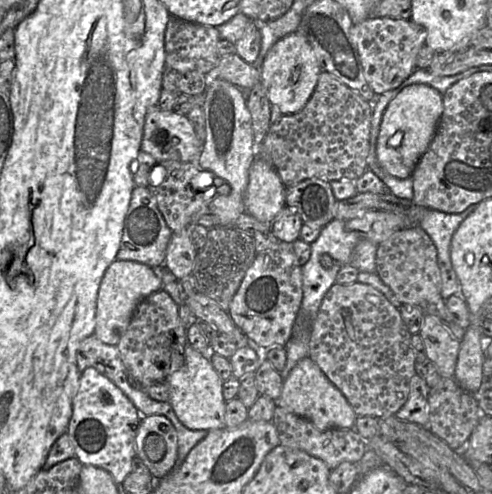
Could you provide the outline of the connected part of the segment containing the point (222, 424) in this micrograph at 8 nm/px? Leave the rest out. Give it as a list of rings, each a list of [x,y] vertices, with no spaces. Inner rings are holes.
[[[188,344],[184,350],[184,365],[176,371],[170,373],[167,378],[170,386],[170,405],[174,409],[178,419],[192,430],[212,430],[226,428],[225,412],[226,400],[223,397],[224,381],[219,377],[210,360],[196,351]]]

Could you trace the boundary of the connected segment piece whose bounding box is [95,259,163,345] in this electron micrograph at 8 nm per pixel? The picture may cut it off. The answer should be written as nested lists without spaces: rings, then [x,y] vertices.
[[[114,260],[99,286],[95,326],[98,339],[105,344],[117,345],[140,301],[160,289],[163,289],[163,283],[152,267],[137,261]]]

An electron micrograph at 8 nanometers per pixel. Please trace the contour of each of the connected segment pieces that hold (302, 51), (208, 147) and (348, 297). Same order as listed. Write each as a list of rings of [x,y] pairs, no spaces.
[[[292,33],[276,42],[266,54],[260,68],[260,82],[270,103],[277,106],[283,115],[288,115],[299,112],[306,105],[315,90],[320,73],[321,68],[309,42],[299,33]]]
[[[216,79],[208,83],[202,106],[205,116],[206,138],[199,157],[199,166],[214,175],[216,195],[208,208],[218,216],[221,225],[232,225],[245,212],[243,195],[248,184],[249,168],[258,154],[254,142],[252,118],[244,91],[233,84]]]
[[[359,282],[347,285],[335,283],[325,294],[313,321],[309,357],[345,396],[357,417],[386,419],[395,416],[406,403],[410,392],[410,380],[416,375],[411,336],[399,309],[379,290]]]

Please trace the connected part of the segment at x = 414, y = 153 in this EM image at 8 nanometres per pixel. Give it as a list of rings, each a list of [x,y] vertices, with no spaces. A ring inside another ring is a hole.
[[[425,84],[404,88],[388,104],[380,125],[376,155],[380,166],[391,175],[406,179],[433,140],[443,113],[443,95]]]

